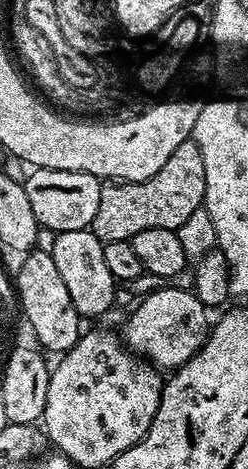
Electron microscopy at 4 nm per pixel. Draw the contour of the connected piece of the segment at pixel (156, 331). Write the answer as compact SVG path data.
M158 289L148 294L126 321L126 348L162 371L173 371L188 363L200 351L212 328L211 318L206 318L207 306L197 292L187 289Z

